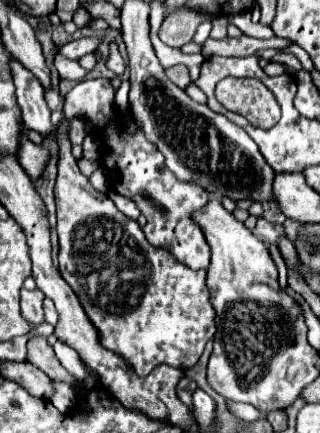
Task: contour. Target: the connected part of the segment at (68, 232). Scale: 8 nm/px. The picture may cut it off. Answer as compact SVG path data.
M68 119L58 129L58 141L60 161L54 197L58 213L56 231L60 237L60 273L78 295L94 327L100 331L102 345L114 353L120 353L134 367L134 371L140 373L140 377L146 377L160 363L172 365L182 371L192 367L200 359L206 341L216 333L214 309L210 305L210 293L206 287L206 269L188 269L186 265L176 261L168 251L152 247L146 241L140 225L134 219L122 215L104 193L98 193L90 185L88 177L80 173L76 159L70 151Z

